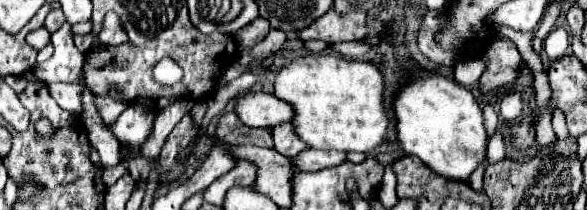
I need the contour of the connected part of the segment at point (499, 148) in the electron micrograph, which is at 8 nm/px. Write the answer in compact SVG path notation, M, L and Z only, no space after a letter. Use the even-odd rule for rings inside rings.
M496 131L487 145L487 162L496 163L505 158L505 144L503 136L499 131Z

